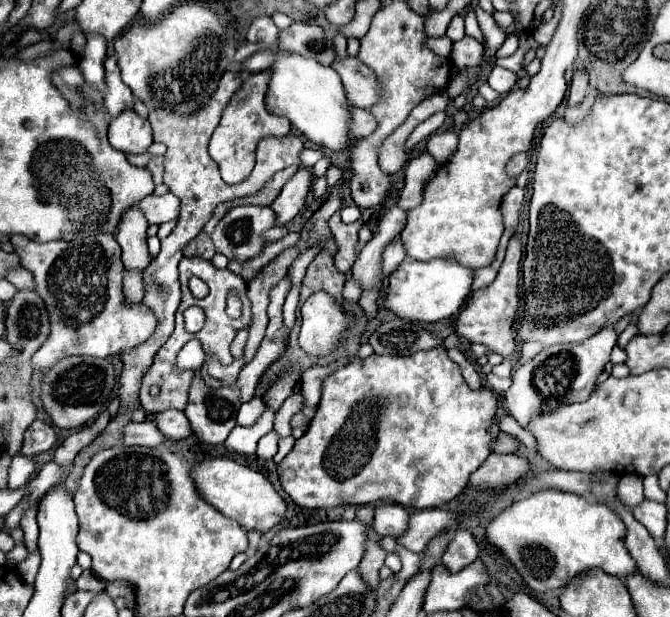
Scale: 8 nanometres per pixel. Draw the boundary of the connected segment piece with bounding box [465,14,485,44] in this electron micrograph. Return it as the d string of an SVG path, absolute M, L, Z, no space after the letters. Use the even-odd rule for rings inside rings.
M465 14L465 30L467 30L467 36L471 36L471 38L475 38L477 42L483 44L485 36L481 34L481 28L479 28L479 22L477 22L475 14Z

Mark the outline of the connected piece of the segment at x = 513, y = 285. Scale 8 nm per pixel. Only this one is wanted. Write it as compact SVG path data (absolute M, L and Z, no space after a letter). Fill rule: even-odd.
M517 236L509 240L507 246L507 256L505 262L497 274L497 278L491 282L491 286L481 288L469 296L465 306L461 308L457 316L457 334L467 338L469 342L479 342L489 348L489 352L497 352L505 358L515 356L517 344L515 344L515 318L517 310L521 306L521 296L519 296L519 270L521 270L521 256L523 256L523 246Z

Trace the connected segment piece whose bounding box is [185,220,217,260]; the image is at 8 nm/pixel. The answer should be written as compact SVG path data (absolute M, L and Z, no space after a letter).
M211 220L205 226L205 230L193 242L189 242L189 246L185 248L185 256L203 256L207 260L211 260L215 256L213 242L209 242L209 232L213 230L213 224L217 224L217 220Z

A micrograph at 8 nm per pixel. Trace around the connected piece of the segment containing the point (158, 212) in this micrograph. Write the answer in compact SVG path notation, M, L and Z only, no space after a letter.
M171 192L165 196L157 196L157 194L145 196L139 202L139 208L149 220L149 224L163 224L179 218L179 200Z

